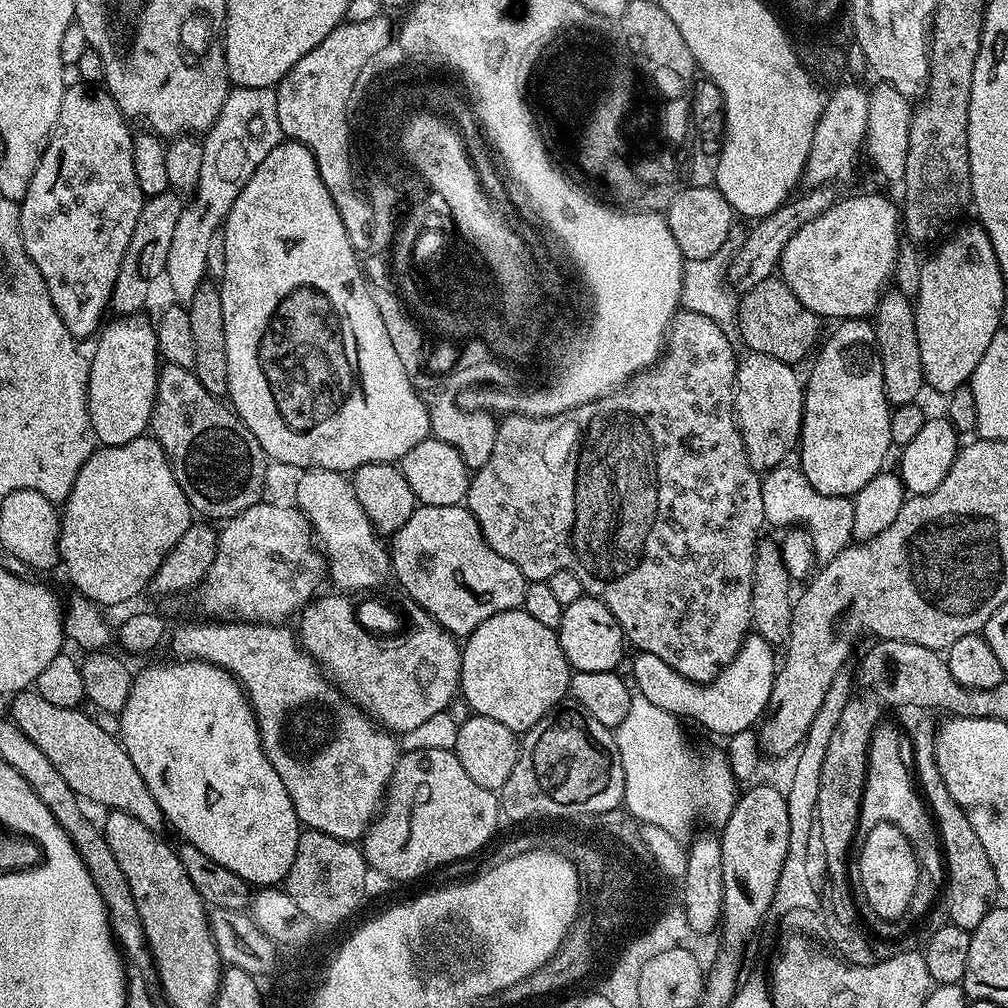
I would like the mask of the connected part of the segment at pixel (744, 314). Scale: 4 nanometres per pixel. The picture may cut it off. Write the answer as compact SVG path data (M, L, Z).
M769 278L758 282L750 291L739 297L738 336L744 339L745 349L748 352L770 354L770 358L778 358L778 362L786 362L793 366L799 365L799 360L806 359L807 361L813 355L821 339L820 324L822 324L821 317L806 310L806 306L802 306L798 298L794 298L790 286L786 286L779 278Z

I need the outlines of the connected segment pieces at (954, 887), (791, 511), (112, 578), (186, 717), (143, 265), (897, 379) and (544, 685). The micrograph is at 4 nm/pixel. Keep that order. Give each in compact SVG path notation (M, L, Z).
M928 720L922 721L916 728L912 748L910 744L910 756L914 761L919 791L934 817L940 843L944 849L946 899L950 904L951 923L971 930L978 926L978 922L982 922L982 918L986 918L986 914L994 906L995 900L992 899L997 899L998 889L994 878L994 866L990 866L990 858L986 858L986 850L982 850L982 842L978 842L978 834L974 834L970 818L966 818L962 806L958 806L958 802L950 798L950 790L946 788L946 782L942 782L942 774L938 774L937 731L935 723L932 725Z
M783 464L771 468L761 477L762 508L771 526L801 526L812 540L813 557L819 565L829 564L853 541L853 499L846 496L820 494L807 481L797 465Z
M145 434L118 446L110 446L109 444L97 446L90 454L90 458L86 458L82 470L78 470L78 478L74 480L74 486L70 490L68 499L62 505L62 515L60 517L62 568L68 571L68 580L76 587L73 589L79 595L86 597L88 600L93 600L95 604L101 606L107 606L107 604L124 604L127 600L134 599L143 588L145 591L151 585L158 566L162 566L166 554L170 554L170 550L174 550L174 546L182 538L182 534L186 534L186 530L192 523L194 523L194 513L190 502L186 498L186 494L182 494L182 486L178 486L178 482L172 473L172 467L168 465L166 454L155 438Z
M204 661L174 662L135 673L130 698L119 713L118 739L130 754L130 762L138 766L142 782L150 786L154 802L162 806L165 821L173 824L187 843L202 850L218 866L238 874L249 886L279 885L294 862L302 825L282 778L278 778L278 770L266 758L256 716L244 689L224 668Z
M171 190L149 196L142 206L142 214L138 214L138 223L134 225L134 234L130 234L130 246L126 246L126 254L122 258L120 273L112 291L111 311L121 317L139 313L140 307L148 300L152 292L152 283L165 275L164 267L170 254L170 242L174 242L174 230L178 226L178 218L185 210L186 204L181 193Z
M897 290L885 291L874 313L876 348L882 362L882 382L889 405L915 404L920 391L925 391L922 359L918 346L918 331L915 325L913 301Z
M520 608L486 618L463 641L458 692L475 715L494 718L517 734L527 732L570 692L570 665L559 635Z

